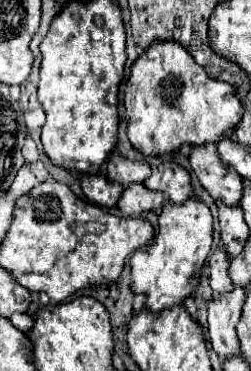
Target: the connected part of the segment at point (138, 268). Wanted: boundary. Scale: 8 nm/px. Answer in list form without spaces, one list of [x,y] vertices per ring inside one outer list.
[[[193,197],[193,199],[189,199],[189,203],[181,203],[181,207],[165,201],[165,207],[161,207],[161,215],[159,215],[157,237],[153,239],[153,243],[139,249],[131,257],[131,271],[133,271],[131,289],[133,289],[133,293],[145,293],[147,295],[145,307],[149,307],[151,311],[161,311],[165,307],[181,303],[187,295],[191,295],[197,289],[203,263],[211,251],[211,241],[213,241],[211,235],[213,235],[213,215],[203,201]]]

